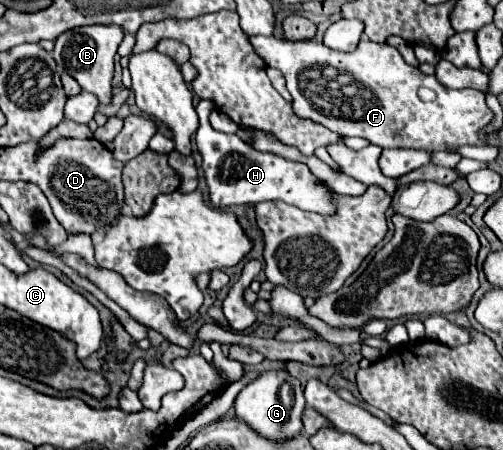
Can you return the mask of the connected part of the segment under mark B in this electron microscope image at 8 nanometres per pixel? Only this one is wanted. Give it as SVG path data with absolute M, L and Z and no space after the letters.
M81 26L75 30L63 32L55 40L53 58L61 70L71 74L79 82L79 86L85 92L95 94L99 98L99 104L107 106L111 104L111 96L113 96L113 86L111 86L113 60L121 40L123 40L123 30L117 26Z

